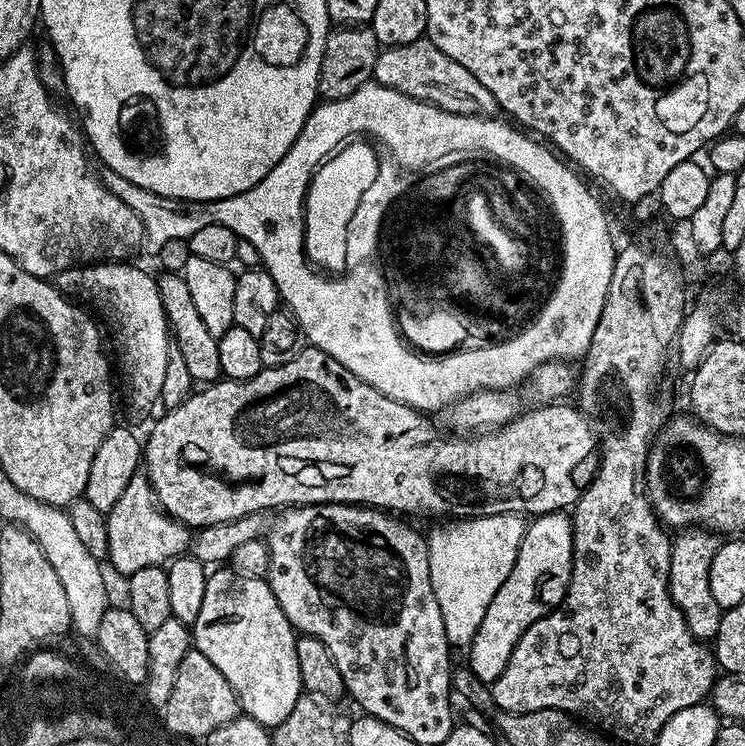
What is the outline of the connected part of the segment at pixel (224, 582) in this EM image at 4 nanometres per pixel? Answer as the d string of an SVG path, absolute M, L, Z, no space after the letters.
M216 570L209 575L206 594L202 594L202 610L198 610L198 618L190 626L190 636L195 651L206 654L206 658L222 670L222 678L230 682L240 703L240 712L271 730L284 721L290 710L294 710L294 702L298 702L302 695L296 653L298 633L286 614L282 614L282 606L278 606L278 598L274 598L267 579L244 578L231 570L220 571L224 570Z

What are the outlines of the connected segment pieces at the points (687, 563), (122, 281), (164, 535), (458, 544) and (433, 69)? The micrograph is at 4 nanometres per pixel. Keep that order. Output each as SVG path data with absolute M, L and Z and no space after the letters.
M699 526L689 527L677 536L680 537L672 540L668 592L673 602L682 610L686 626L690 626L693 636L705 642L715 641L722 610L718 602L714 602L714 594L710 594L708 575L710 562L714 562L714 554L718 554L720 549L721 537L715 531L705 530Z
M132 262L85 264L62 270L54 278L54 283L56 289L65 296L77 301L85 300L80 302L85 305L93 304L104 315L103 323L106 328L108 323L108 328L116 339L114 364L118 369L119 379L120 376L124 379L128 404L132 408L148 408L152 403L155 405L160 398L162 377L166 375L170 333L155 279L151 275L148 277L142 269L135 268L134 265Z
M137 474L130 478L122 498L106 514L108 521L107 563L112 563L124 578L146 566L159 568L185 553L190 546L190 532L179 520L173 520L159 504L152 492L147 475Z
M503 512L493 516L460 518L449 524L452 524L449 528L440 528L433 536L427 537L430 582L434 586L434 594L438 598L438 606L442 610L442 622L446 626L446 638L449 645L467 646L472 643L474 634L482 622L482 616L486 614L486 606L490 606L494 594L498 594L498 586L502 586L502 582L506 582L506 578L518 558L526 520L523 515Z
M427 38L415 40L406 46L394 46L381 50L378 54L378 62L374 62L372 80L390 90L398 90L398 94L406 94L415 100L438 106L450 114L495 117L498 112L494 94L490 94L490 90L486 90L486 86L482 86L482 82L478 82L478 78L474 78L474 74L470 74L470 70L466 70L466 66L461 66L459 62L454 62L454 58L442 54L442 50L438 50L438 46L434 46Z

